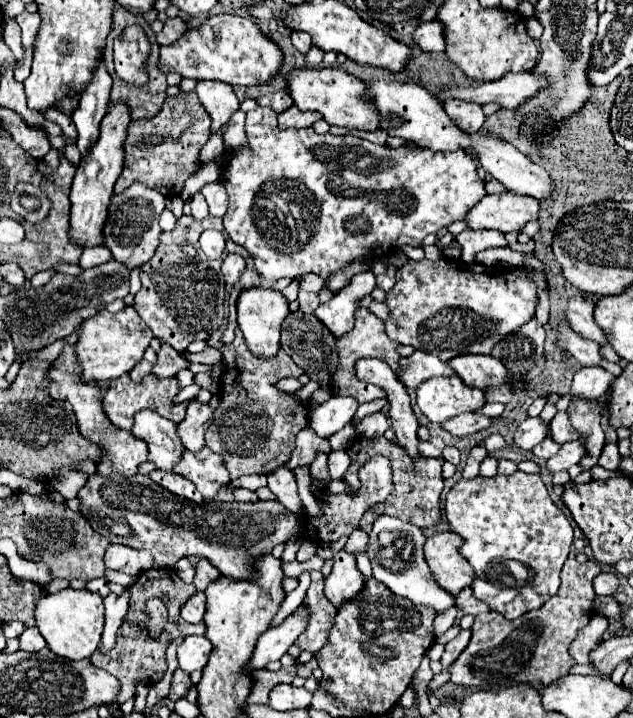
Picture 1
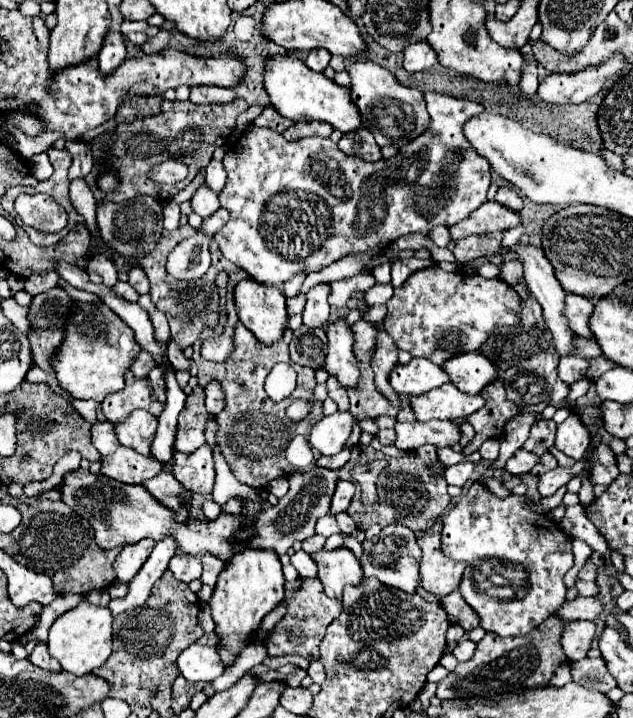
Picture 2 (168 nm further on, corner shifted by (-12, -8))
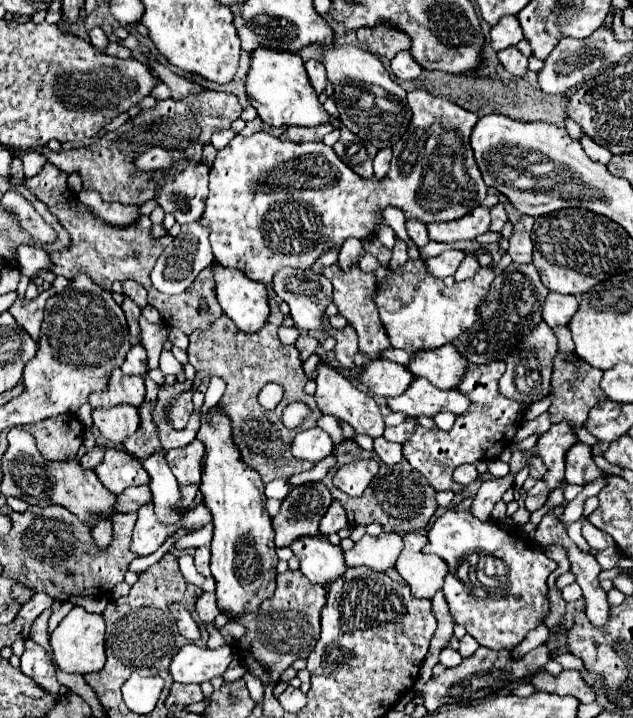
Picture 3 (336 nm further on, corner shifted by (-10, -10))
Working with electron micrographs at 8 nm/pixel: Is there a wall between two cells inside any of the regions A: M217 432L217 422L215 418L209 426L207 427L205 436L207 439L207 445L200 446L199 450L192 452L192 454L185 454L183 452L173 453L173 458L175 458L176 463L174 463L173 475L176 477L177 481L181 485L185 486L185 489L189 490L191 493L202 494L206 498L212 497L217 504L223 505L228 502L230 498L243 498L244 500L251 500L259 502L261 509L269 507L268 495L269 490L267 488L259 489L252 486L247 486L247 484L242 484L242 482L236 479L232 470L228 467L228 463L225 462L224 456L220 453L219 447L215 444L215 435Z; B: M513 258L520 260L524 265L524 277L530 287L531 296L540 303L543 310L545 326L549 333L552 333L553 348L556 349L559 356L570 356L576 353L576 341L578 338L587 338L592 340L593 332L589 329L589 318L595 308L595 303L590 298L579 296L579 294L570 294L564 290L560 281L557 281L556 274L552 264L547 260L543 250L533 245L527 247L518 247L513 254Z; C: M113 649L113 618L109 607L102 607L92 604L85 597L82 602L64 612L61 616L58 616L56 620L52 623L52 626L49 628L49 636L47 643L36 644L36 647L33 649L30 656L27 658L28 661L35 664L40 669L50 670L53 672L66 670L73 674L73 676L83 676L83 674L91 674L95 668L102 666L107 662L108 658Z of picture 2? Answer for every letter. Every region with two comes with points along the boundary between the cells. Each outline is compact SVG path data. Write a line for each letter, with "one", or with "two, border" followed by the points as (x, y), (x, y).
A: two, border (207, 445), (211, 448), (215, 469), (211, 496)
B: two, border (567, 293), (564, 298), (564, 318), (568, 326), (579, 336)
C: two, border (47, 643), (48, 652), (62, 668)

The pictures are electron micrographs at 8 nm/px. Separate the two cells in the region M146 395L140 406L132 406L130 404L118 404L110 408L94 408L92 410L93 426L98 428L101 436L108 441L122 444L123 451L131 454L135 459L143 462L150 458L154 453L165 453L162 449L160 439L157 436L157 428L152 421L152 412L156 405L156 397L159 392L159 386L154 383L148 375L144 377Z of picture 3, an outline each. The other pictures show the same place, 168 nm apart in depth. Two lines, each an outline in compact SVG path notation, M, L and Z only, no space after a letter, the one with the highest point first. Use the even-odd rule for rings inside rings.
M148 375L144 377L146 395L138 407L139 418L141 424L138 426L137 432L127 436L121 442L123 451L131 454L135 459L143 462L150 458L154 453L165 453L162 449L160 439L157 436L157 428L152 421L152 412L156 405L156 397L159 392L159 386L154 383Z
M118 404L110 408L94 408L92 410L93 426L98 428L101 436L108 441L120 444L141 424L138 407L130 404Z

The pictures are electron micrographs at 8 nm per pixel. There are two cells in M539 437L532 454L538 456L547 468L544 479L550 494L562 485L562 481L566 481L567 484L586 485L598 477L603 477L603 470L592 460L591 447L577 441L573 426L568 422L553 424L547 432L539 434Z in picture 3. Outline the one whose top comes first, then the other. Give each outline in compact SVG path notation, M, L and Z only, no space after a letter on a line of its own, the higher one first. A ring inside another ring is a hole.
M566 421L553 424L547 432L539 434L539 437L532 454L538 456L547 468L544 479L551 494L565 481L566 451L577 443L577 437L573 426Z
M579 441L566 451L565 481L567 484L586 485L598 477L603 477L603 470L594 463L592 456L591 447Z

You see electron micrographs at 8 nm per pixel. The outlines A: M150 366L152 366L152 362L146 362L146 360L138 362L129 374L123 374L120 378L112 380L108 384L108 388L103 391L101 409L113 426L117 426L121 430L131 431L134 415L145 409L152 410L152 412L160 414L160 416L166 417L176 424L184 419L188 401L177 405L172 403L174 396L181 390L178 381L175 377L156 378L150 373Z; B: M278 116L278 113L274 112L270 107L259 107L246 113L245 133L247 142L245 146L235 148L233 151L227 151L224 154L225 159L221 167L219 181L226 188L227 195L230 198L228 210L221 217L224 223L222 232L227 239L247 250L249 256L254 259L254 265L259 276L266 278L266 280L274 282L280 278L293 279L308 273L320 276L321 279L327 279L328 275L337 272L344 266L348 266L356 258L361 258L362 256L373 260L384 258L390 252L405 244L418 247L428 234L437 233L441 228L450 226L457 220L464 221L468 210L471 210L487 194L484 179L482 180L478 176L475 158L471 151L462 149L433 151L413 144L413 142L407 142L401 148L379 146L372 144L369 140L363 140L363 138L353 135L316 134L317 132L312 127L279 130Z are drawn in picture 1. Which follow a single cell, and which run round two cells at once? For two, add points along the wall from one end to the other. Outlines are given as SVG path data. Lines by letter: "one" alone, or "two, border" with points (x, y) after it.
A: two, border (151, 373), (148, 373), (139, 382), (136, 382), (128, 375)
B: one

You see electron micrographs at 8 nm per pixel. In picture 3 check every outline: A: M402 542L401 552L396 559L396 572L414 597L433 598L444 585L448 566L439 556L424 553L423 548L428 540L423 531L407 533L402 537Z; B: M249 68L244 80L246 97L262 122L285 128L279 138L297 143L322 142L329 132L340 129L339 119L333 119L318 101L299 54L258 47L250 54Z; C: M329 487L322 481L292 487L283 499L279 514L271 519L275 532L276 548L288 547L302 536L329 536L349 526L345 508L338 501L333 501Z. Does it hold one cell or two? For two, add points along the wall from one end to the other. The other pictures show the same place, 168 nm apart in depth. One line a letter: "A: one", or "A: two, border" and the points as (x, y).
A: one
B: two, border (284, 127), (288, 125), (318, 125), (328, 122), (335, 128)
C: two, border (332, 500), (319, 521), (319, 534)

